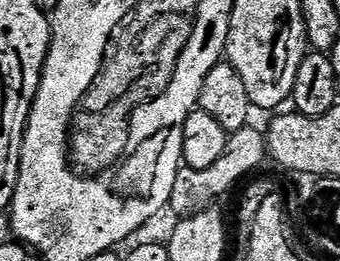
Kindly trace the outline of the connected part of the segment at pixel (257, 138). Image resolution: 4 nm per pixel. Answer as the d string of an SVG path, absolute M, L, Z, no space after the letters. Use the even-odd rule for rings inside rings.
M247 125L231 132L226 153L222 153L222 157L214 165L210 165L210 169L190 169L181 166L178 177L174 181L170 211L173 211L176 217L183 217L209 210L215 204L212 203L215 199L222 198L239 179L247 180L253 174L251 171L255 167L263 165L264 159L266 163L266 135L261 128L259 131L254 125Z

